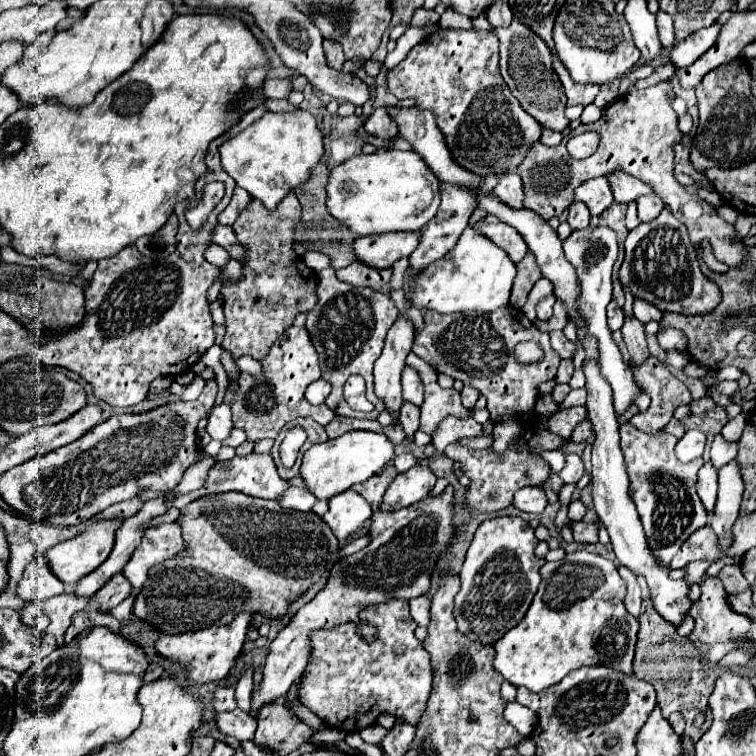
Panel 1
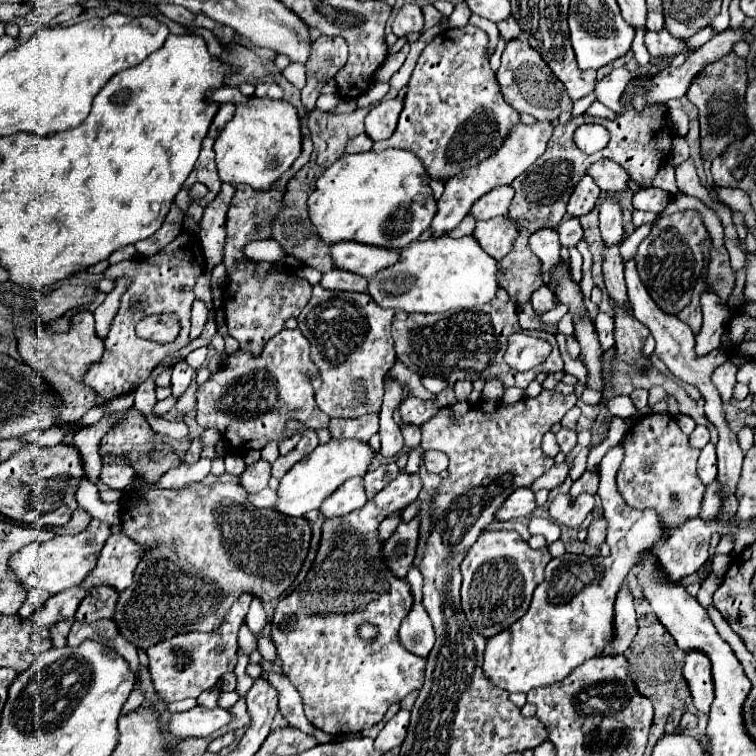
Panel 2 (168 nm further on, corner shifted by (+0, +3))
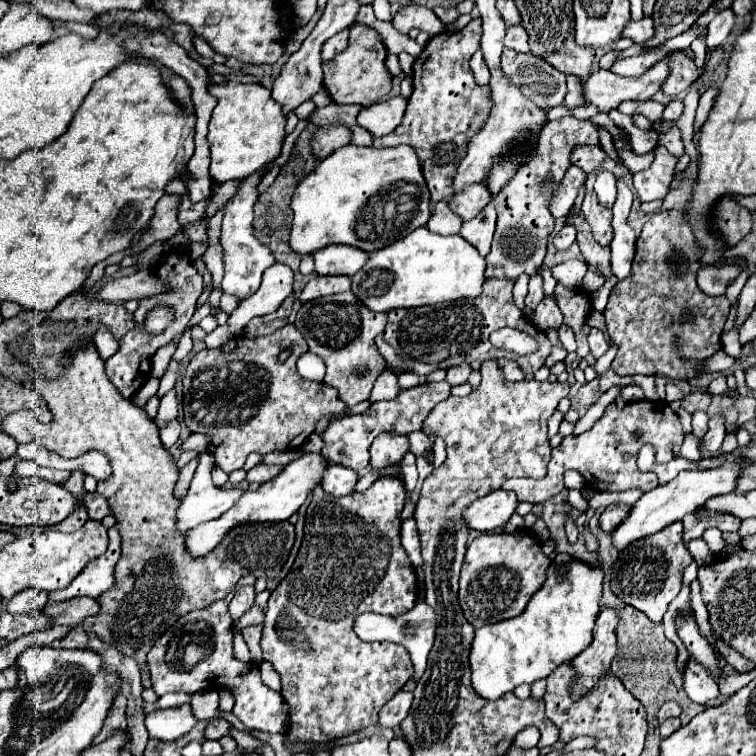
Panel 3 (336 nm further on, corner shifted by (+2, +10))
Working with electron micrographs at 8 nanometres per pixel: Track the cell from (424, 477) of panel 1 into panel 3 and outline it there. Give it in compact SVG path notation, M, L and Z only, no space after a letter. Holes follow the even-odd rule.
M382 476L378 478L368 490L364 492L354 492L350 496L342 496L342 498L334 498L334 496L326 496L322 492L322 488L318 486L312 494L312 500L308 504L306 510L306 526L304 526L304 542L300 546L300 552L296 556L296 562L292 566L292 570L288 572L288 576L278 584L278 588L272 592L270 600L268 600L268 610L266 610L266 618L264 618L264 630L262 630L262 652L264 652L264 660L272 662L274 670L280 674L282 678L282 696L284 700L290 704L290 730L288 730L288 742L312 742L312 744L328 744L334 738L342 738L348 734L354 734L362 728L368 728L372 724L378 722L378 712L380 708L410 680L412 676L412 662L410 656L406 652L406 648L392 644L392 642L364 642L356 636L354 632L354 620L362 614L362 612L376 612L376 614L384 614L384 616L400 616L404 612L408 612L418 596L418 588L416 588L416 574L414 568L400 544L400 512L406 504L406 488L404 488L404 480L398 476Z

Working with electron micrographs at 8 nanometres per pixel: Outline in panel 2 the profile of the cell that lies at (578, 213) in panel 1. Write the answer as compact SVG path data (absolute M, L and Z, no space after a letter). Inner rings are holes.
M566 219L566 221L562 221L560 227L558 227L558 235L560 235L562 247L566 247L566 249L576 247L578 241L582 239L582 227L580 227L578 219Z

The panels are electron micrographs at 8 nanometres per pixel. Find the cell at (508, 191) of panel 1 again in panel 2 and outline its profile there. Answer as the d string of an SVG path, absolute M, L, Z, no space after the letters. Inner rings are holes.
M510 185L494 187L492 191L488 191L488 195L482 195L472 205L470 215L476 221L486 221L486 219L492 219L492 217L498 217L498 215L506 215L508 203L512 201L512 195L514 195L514 191L512 191Z

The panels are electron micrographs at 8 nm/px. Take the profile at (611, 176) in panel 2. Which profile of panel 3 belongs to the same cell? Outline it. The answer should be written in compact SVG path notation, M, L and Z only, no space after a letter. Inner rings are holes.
M580 146L570 156L570 162L588 174L598 172L598 168L602 168L604 160L606 160L606 152L598 146Z

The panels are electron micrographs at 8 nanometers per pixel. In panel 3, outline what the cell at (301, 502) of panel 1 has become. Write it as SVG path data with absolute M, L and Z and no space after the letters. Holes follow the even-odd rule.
M208 451L199 455L199 464L194 472L192 484L186 498L178 508L178 530L186 532L202 522L214 520L230 510L242 496L242 488L224 486L216 488L212 484L211 471L215 466L214 457Z

